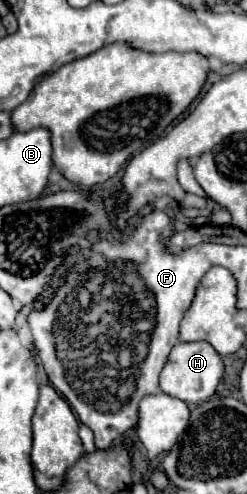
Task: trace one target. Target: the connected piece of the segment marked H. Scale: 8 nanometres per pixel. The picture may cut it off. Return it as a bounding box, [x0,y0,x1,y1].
[160,342,224,404]

